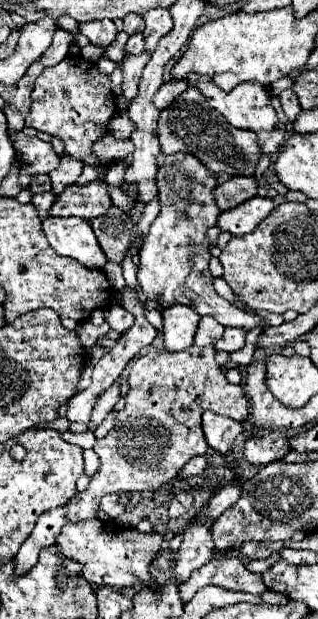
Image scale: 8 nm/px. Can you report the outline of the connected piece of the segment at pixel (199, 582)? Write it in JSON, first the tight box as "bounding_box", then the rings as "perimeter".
{"bounding_box":[179,557,267,601],"perimeter":[[[215,557],[201,569],[193,571],[191,579],[179,585],[181,601],[191,601],[193,595],[207,585],[217,585],[227,591],[245,591],[251,595],[261,595],[267,591],[261,577],[247,571],[245,563],[239,557]]]}

